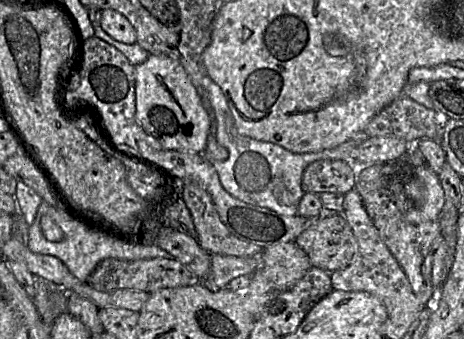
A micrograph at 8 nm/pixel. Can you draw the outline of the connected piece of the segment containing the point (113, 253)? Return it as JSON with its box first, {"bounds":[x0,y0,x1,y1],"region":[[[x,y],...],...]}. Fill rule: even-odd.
{"bounds":[26,201,174,281],"region":[[[44,201],[38,209],[35,221],[28,228],[26,245],[34,253],[57,257],[81,281],[87,281],[88,276],[97,264],[106,258],[126,261],[152,258],[174,259],[168,252],[157,245],[144,246],[129,244],[100,233],[89,231],[82,224],[69,217],[60,207],[50,205]],[[40,216],[49,216],[62,229],[64,238],[61,241],[51,242],[43,236],[39,226]]]}

